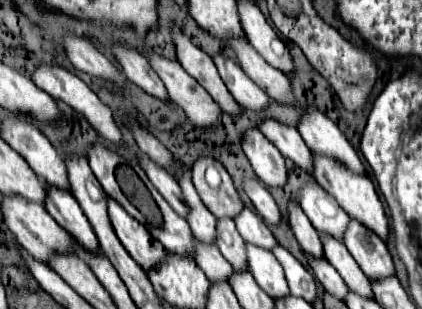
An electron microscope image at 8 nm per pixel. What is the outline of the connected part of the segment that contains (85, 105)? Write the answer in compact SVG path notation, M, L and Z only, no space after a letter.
M42 63L42 65L38 65L36 71L32 73L32 81L34 81L34 85L36 85L38 89L46 91L46 93L52 95L54 99L62 99L62 101L68 103L74 111L82 113L82 115L98 129L98 133L100 133L104 139L108 139L108 141L112 141L112 143L116 143L116 145L122 145L122 135L120 135L120 131L118 131L118 125L114 123L114 117L112 117L110 107L102 105L100 99L92 93L92 89L88 89L88 85L86 85L82 79L78 79L74 73L70 73L68 69L58 67L58 65Z

